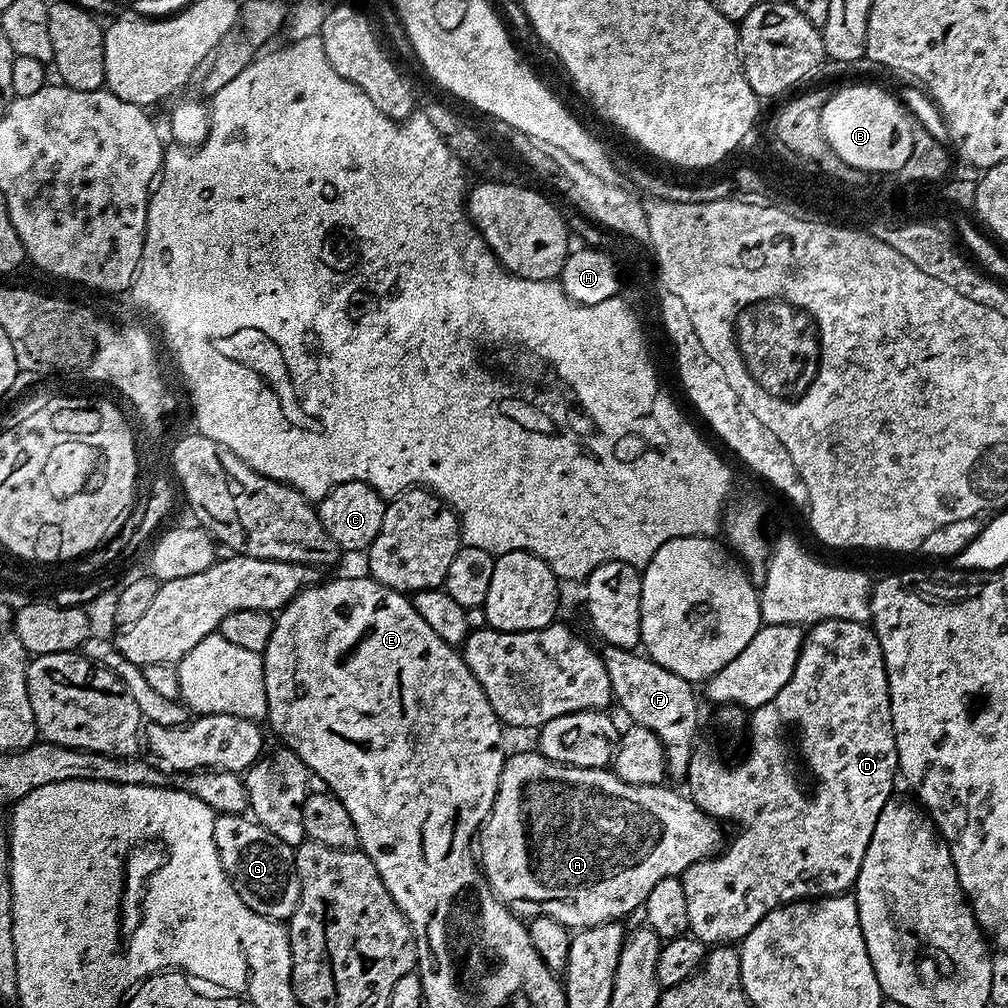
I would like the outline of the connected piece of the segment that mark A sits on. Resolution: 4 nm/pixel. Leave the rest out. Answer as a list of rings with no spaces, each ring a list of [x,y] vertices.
[[[539,751],[516,752],[507,757],[504,761],[504,769],[498,782],[498,794],[494,798],[492,808],[488,812],[488,818],[482,825],[484,837],[480,840],[480,854],[478,863],[488,878],[488,884],[499,899],[505,902],[512,900],[533,900],[536,904],[544,904],[538,908],[539,915],[554,918],[569,930],[581,928],[593,928],[596,924],[610,924],[623,921],[623,916],[628,916],[632,911],[639,909],[644,899],[662,882],[671,876],[679,877],[689,868],[691,864],[697,864],[699,860],[707,860],[717,855],[716,843],[720,840],[720,828],[713,817],[705,814],[696,803],[687,795],[679,796],[676,792],[667,792],[660,784],[627,784],[617,778],[616,773],[603,768],[582,768],[579,769],[580,785],[576,793],[571,796],[564,792],[559,796],[560,784],[556,779],[560,776],[561,769],[552,760],[541,756]]]

